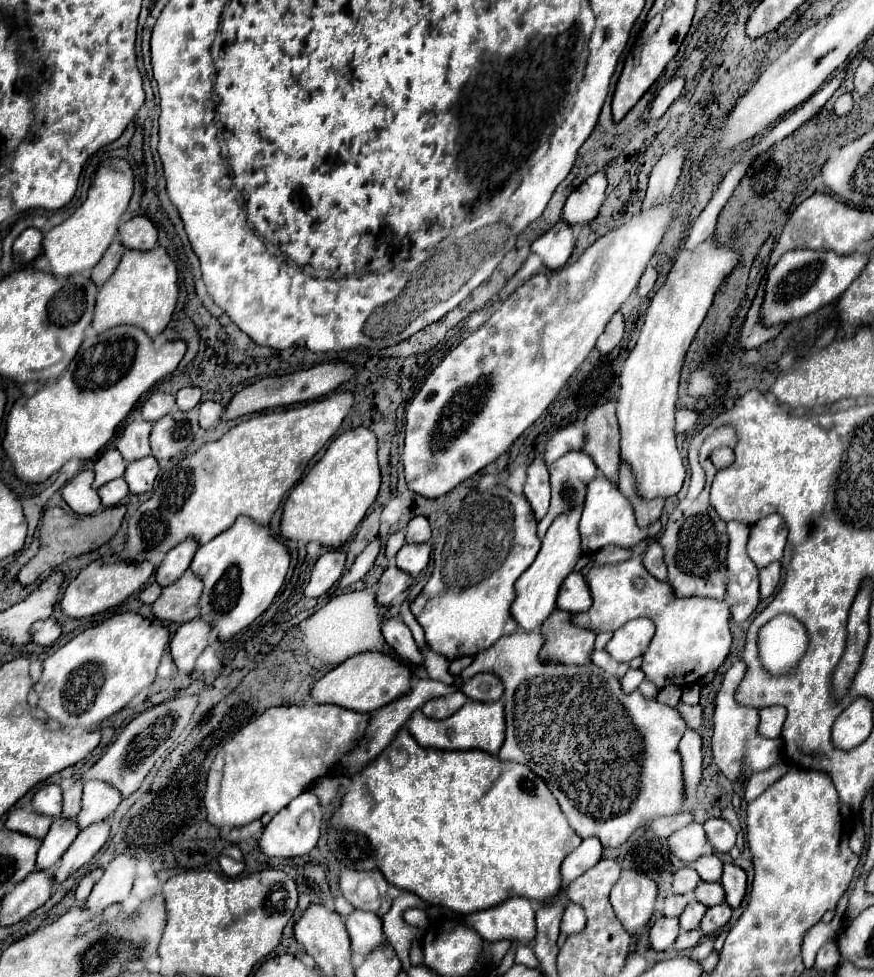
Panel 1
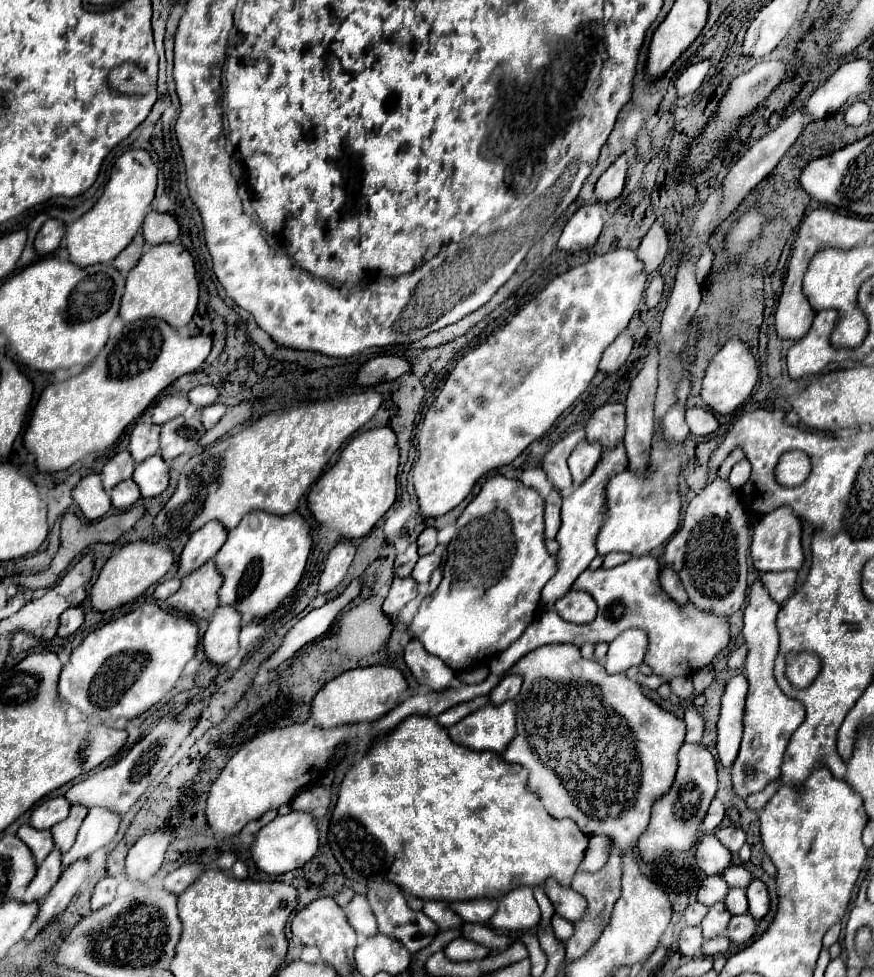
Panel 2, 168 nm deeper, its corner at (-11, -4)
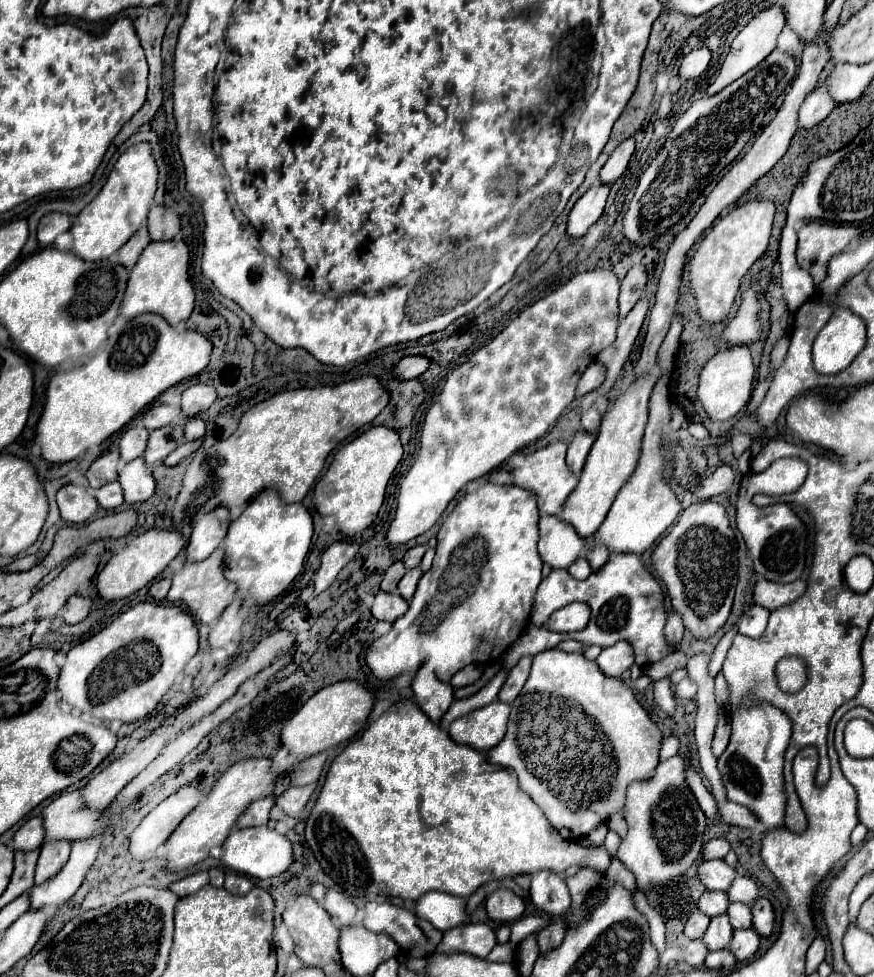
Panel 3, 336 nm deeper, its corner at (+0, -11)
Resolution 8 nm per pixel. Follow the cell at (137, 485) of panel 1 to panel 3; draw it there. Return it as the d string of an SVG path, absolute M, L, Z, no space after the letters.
M143 458L131 460L119 470L119 484L125 494L125 502L145 502L155 492L155 478L151 470L145 466Z

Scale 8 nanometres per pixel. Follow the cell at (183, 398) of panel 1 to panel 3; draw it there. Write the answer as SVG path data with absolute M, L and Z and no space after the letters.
M207 384L189 386L181 398L181 410L189 418L197 416L197 414L205 412L215 402L215 398L217 398L217 392L213 386L207 386Z

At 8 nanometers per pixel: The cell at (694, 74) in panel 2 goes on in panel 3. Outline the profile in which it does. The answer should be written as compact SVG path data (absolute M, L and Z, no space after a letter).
M705 46L695 48L695 50L691 50L689 54L683 56L683 64L681 64L679 74L681 74L683 78L697 78L699 74L703 74L703 70L705 70L707 64L709 64L709 60L711 60L709 48L705 48Z

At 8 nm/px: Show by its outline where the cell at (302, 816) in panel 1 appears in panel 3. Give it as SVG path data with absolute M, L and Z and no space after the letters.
M267 826L231 830L221 848L223 848L223 854L221 854L223 868L229 868L233 872L247 874L247 876L253 876L259 880L265 880L265 878L285 872L293 860L291 842L283 834L279 834Z

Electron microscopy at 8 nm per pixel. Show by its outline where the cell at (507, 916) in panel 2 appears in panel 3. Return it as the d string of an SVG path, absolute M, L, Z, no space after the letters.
M505 886L493 890L487 896L485 906L487 906L489 918L495 920L495 922L499 922L499 924L511 924L511 922L519 920L521 914L523 914L523 910L525 910L523 900L513 890L509 890Z

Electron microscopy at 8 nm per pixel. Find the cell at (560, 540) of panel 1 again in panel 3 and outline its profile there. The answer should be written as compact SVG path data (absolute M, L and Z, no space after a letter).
M657 370L649 372L649 376L635 376L633 382L619 394L611 410L605 414L605 420L601 420L597 440L587 456L579 484L569 496L569 500L565 502L563 512L559 514L559 518L571 524L579 536L593 536L593 532L597 532L617 492L623 488L623 484L629 480L629 476L633 474L637 466L639 452L641 452L641 436L643 436L647 414L649 414L647 404L657 378L659 378Z

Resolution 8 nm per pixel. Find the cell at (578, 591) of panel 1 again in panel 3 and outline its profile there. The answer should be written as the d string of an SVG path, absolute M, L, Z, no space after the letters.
M573 602L567 604L559 610L555 610L549 620L547 620L547 628L553 632L573 632L573 630L583 630L589 622L589 614L591 608L587 604L581 602Z

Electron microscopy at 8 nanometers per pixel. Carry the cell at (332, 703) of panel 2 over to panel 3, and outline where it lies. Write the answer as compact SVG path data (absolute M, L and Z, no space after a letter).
M357 682L331 684L321 692L317 692L317 696L309 698L301 706L301 710L285 722L285 728L281 728L281 744L289 750L293 758L297 760L309 758L357 736L363 730L371 708L373 696Z

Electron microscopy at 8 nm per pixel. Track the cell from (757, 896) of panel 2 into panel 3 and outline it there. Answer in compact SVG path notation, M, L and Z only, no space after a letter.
M759 898L753 904L753 928L763 936L769 938L775 928L775 912L767 898Z

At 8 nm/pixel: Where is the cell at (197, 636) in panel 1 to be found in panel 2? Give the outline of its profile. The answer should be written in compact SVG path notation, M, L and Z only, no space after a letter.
M218 607L216 615L210 619L208 629L202 637L206 659L212 665L228 663L238 651L238 633L240 633L240 613L232 607Z

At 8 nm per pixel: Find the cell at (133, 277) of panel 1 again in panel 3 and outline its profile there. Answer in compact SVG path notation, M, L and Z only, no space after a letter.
M155 240L151 242L131 270L127 292L121 304L121 314L127 318L155 312L171 326L187 320L195 306L195 292L189 284L189 248L183 240Z

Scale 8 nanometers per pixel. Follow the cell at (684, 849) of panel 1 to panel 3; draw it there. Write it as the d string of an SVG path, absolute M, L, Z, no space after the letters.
M709 860L699 866L699 880L707 890L729 890L731 882L737 876L735 866L725 864L723 860Z

